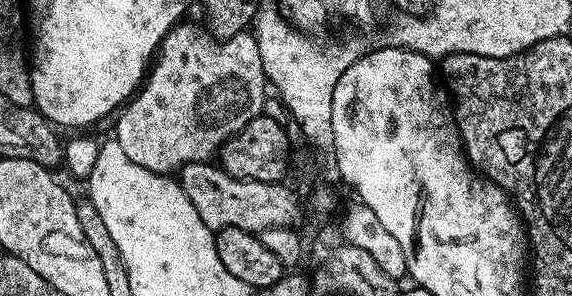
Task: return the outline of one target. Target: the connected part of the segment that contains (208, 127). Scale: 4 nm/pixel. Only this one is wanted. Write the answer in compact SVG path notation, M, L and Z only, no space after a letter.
M180 22L168 32L167 37L163 39L159 45L159 51L154 57L153 63L150 65L149 71L135 95L123 105L118 113L119 121L115 124L115 132L113 139L121 146L121 150L125 150L125 155L132 162L137 162L137 166L145 166L145 170L153 170L164 174L178 173L179 169L187 164L202 164L210 161L212 157L218 153L223 147L224 142L229 138L233 138L245 126L249 126L249 122L253 122L253 118L264 115L265 108L263 103L267 100L267 92L269 93L269 81L267 72L263 68L263 59L261 58L261 50L257 46L254 35L250 31L237 34L228 40L217 40L202 23L187 24L188 22Z

